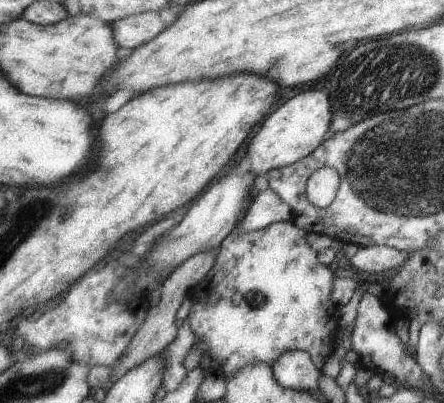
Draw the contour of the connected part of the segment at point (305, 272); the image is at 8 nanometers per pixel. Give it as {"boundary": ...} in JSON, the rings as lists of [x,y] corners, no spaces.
{"boundary":[[[293,221],[276,222],[270,224],[265,229],[259,229],[251,232],[241,232],[237,227],[225,237],[221,243],[218,257],[216,258],[213,268],[207,273],[207,276],[198,282],[193,288],[190,288],[188,297],[193,301],[190,313],[188,315],[191,330],[196,336],[196,346],[202,354],[201,367],[205,373],[212,369],[216,374],[223,375],[226,379],[235,376],[245,364],[255,364],[255,362],[263,362],[263,364],[273,364],[283,352],[287,350],[305,350],[307,354],[312,356],[315,366],[321,371],[327,358],[334,354],[337,347],[336,333],[339,327],[339,307],[333,306],[331,300],[331,292],[333,292],[333,284],[335,284],[335,274],[327,265],[321,264],[318,259],[318,252],[315,251],[307,242],[308,232],[299,228]]]}

